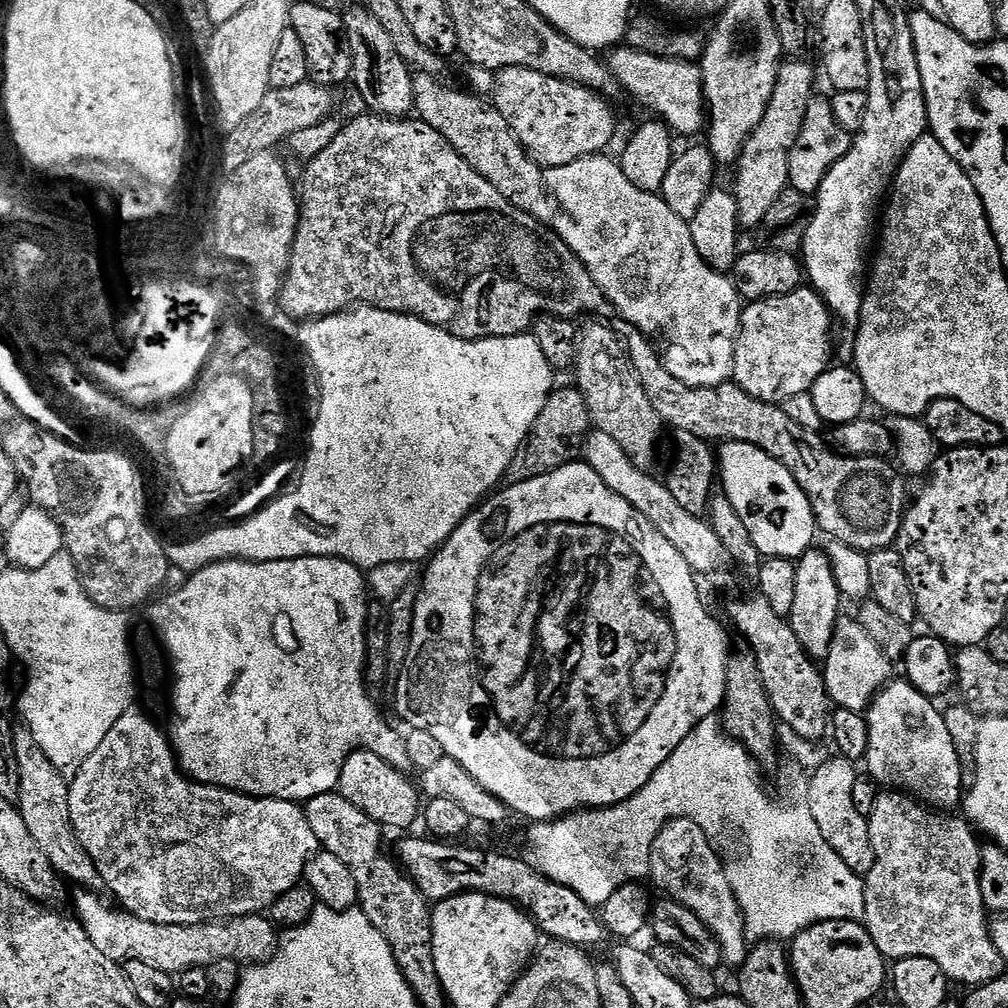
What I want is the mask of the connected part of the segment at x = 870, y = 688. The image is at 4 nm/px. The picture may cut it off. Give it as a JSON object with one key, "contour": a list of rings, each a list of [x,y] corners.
{"contour":[[[841,615],[833,630],[833,645],[840,644],[840,661],[835,664],[832,658],[825,659],[822,664],[824,681],[828,687],[829,697],[838,702],[841,709],[864,710],[871,705],[872,701],[879,695],[881,688],[893,679],[892,664],[893,657],[887,656],[870,638],[870,634],[860,625],[859,619]]]}

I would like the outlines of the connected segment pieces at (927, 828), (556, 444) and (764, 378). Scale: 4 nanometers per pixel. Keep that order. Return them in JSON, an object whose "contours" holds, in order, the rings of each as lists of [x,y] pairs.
{"contours":[[[[884,790],[877,795],[876,804],[870,813],[870,827],[877,847],[876,865],[866,876],[867,900],[863,919],[866,921],[869,933],[873,936],[873,942],[880,947],[882,955],[887,957],[889,961],[895,962],[911,956],[930,958],[938,961],[944,967],[945,972],[948,973],[949,981],[961,980],[964,984],[970,984],[969,986],[979,986],[1005,975],[1006,961],[1000,953],[999,946],[996,945],[993,933],[990,931],[990,924],[984,921],[984,915],[989,915],[990,909],[984,904],[983,882],[981,880],[981,837],[978,835],[977,829],[967,819],[961,818],[959,820],[958,817],[952,815],[956,814],[945,814],[943,811],[937,810],[900,790]]],[[[557,387],[549,396],[546,406],[542,406],[542,414],[538,414],[538,422],[534,422],[524,447],[518,450],[514,462],[510,462],[503,478],[505,485],[517,484],[557,467],[568,456],[566,454],[571,448],[579,449],[584,444],[590,432],[590,416],[586,411],[584,393],[579,387],[571,387]]],[[[797,290],[765,299],[753,299],[743,309],[734,372],[737,377],[740,375],[739,383],[743,389],[761,401],[784,402],[787,396],[811,393],[812,383],[830,367],[828,359],[832,356],[832,340],[828,335],[832,332],[833,313],[819,295],[803,296],[802,293]]]]}

